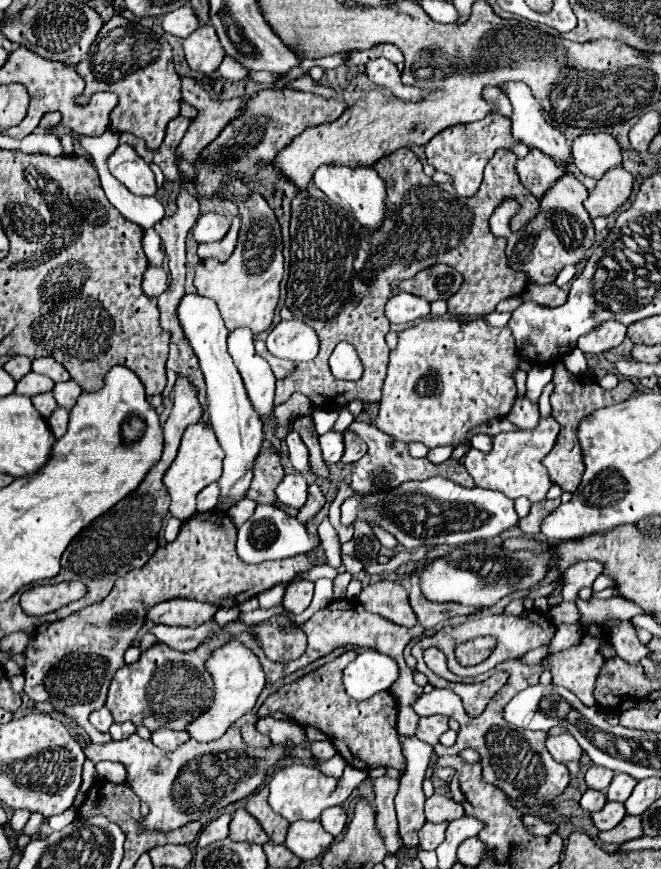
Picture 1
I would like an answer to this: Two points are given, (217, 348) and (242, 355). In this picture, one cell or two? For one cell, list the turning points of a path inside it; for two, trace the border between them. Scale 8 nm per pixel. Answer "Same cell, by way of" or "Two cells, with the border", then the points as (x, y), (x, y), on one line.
Two cells, with the border (230, 332), (227, 337), (229, 355), (241, 374), (247, 395), (253, 402), (255, 411), (257, 411), (258, 416), (261, 416), (262, 422), (265, 423)

